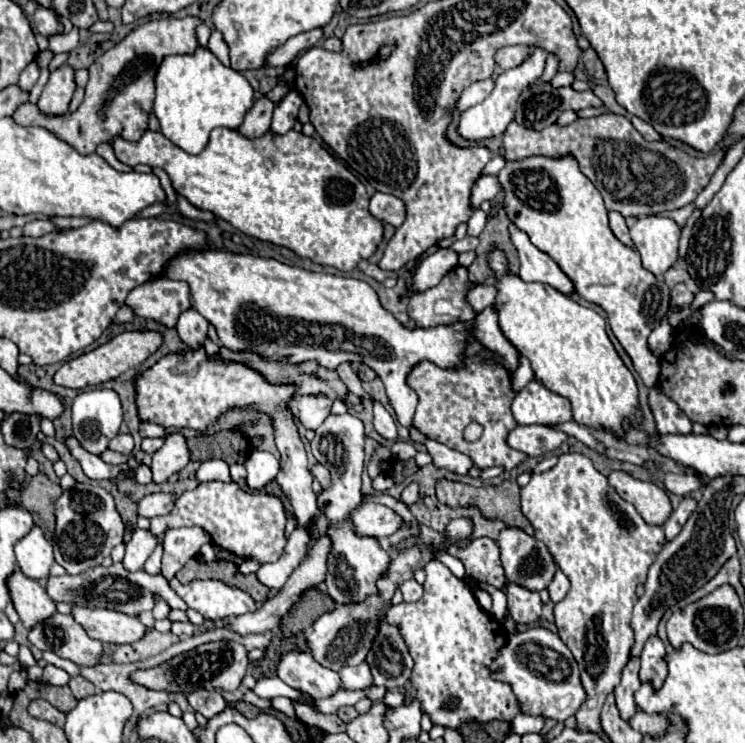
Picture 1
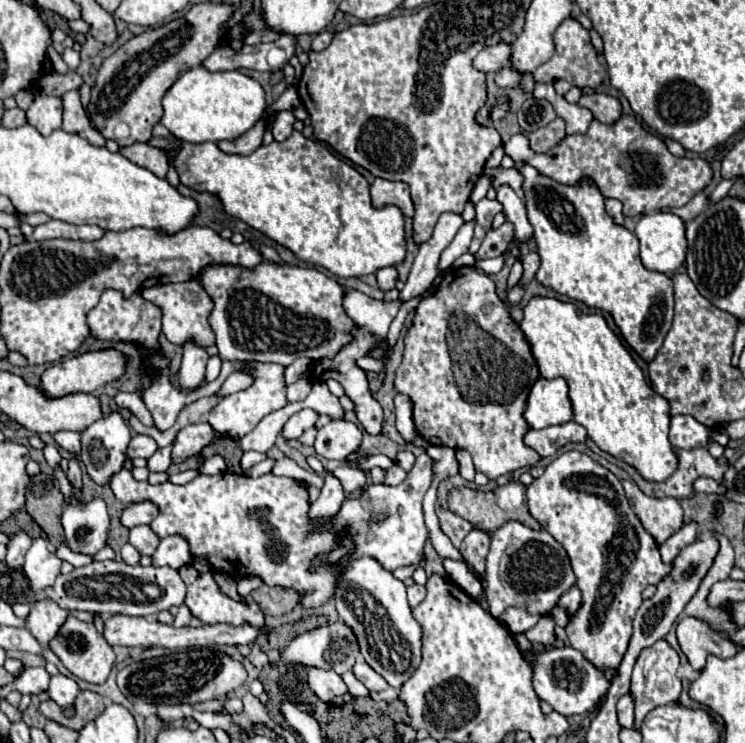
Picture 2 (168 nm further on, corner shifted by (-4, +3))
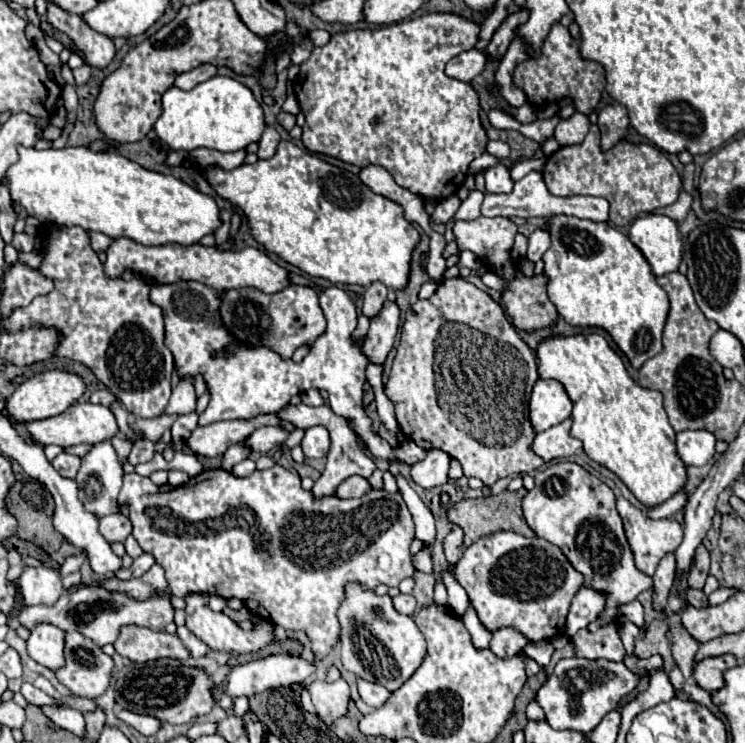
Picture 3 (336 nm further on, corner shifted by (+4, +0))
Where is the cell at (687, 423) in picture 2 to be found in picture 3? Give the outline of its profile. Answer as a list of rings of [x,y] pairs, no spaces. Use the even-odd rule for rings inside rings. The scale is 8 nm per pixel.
[[[686,430],[676,436],[676,446],[686,466],[704,466],[714,456],[716,438],[708,430]]]

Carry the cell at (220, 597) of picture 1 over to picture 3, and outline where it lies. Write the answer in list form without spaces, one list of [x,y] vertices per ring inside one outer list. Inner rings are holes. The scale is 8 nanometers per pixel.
[[[188,594],[186,596],[186,626],[188,630],[202,640],[210,650],[216,652],[228,652],[228,654],[246,654],[246,652],[258,652],[262,650],[266,644],[276,642],[274,636],[274,626],[266,620],[262,620],[262,632],[242,632],[238,628],[238,624],[234,620],[230,620],[226,614],[222,612],[212,612],[208,606],[208,596],[202,594]]]

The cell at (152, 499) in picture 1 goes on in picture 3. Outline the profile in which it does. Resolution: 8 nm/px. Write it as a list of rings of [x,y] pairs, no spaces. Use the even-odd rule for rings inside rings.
[[[110,514],[100,518],[100,534],[106,538],[108,544],[124,542],[130,532],[132,532],[132,522],[122,514]]]

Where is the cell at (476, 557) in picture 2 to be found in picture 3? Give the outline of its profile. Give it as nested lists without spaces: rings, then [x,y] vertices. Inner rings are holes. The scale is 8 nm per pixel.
[[[454,526],[450,530],[450,534],[444,538],[444,554],[446,554],[446,560],[450,564],[456,564],[462,554],[464,554],[464,546],[462,546],[462,530],[458,526]]]

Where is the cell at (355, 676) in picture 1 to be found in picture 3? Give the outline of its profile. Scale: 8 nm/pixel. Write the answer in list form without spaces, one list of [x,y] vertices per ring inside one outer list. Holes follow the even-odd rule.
[[[358,680],[358,692],[362,696],[362,700],[372,706],[372,708],[380,708],[384,706],[384,702],[390,698],[390,692],[380,686],[380,684],[374,684],[374,682],[366,682],[366,680]]]

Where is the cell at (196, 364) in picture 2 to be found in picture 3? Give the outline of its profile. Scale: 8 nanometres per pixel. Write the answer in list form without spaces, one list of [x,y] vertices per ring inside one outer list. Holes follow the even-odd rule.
[[[180,378],[176,388],[172,390],[172,398],[164,410],[164,414],[190,414],[196,410],[196,394],[190,378]]]

